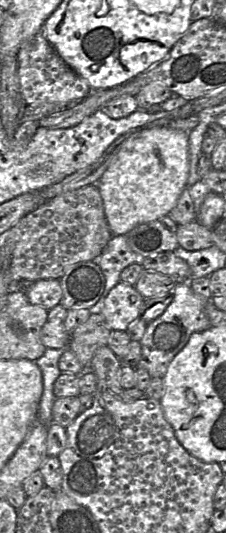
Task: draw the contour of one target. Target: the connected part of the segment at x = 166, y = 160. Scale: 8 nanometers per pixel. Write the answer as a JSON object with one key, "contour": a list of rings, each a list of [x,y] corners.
{"contour":[[[165,126],[134,131],[118,148],[109,166],[95,183],[104,203],[105,215],[114,235],[127,234],[135,226],[170,217],[181,193],[188,187],[190,174],[189,132]]]}

